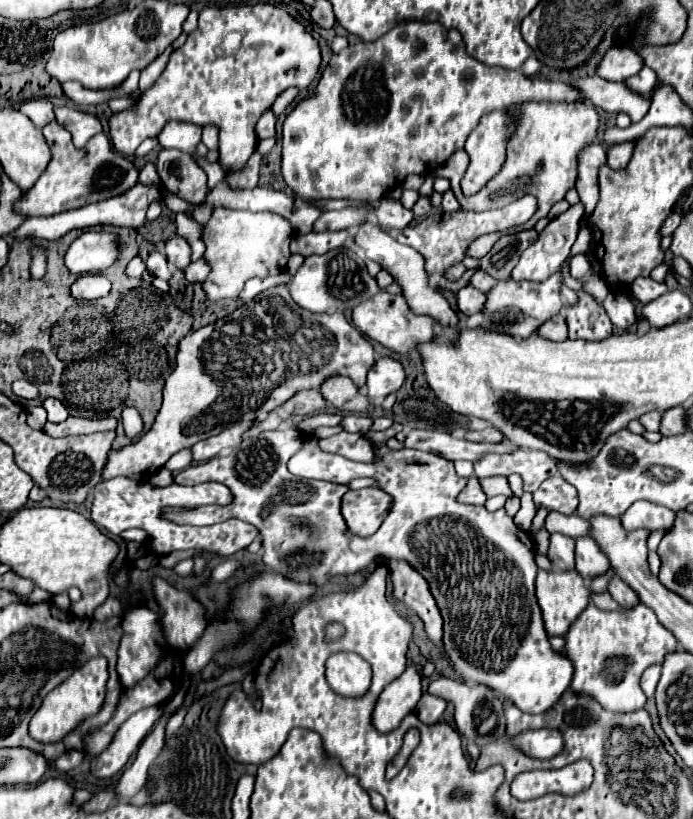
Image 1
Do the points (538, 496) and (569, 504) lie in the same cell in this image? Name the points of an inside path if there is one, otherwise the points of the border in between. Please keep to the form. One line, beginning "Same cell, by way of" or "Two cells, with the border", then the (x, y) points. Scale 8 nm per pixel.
Same cell, by way of (554, 494)

